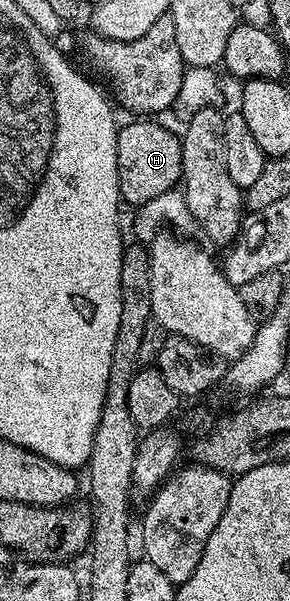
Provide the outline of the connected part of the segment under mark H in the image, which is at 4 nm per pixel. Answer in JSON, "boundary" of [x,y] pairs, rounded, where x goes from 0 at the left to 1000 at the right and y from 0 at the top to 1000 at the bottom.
{"boundary":[[[466,200],[441,210],[414,208],[403,226],[403,293],[410,328],[455,346],[497,343],[514,333],[541,333],[555,319],[583,319],[621,308],[631,293],[621,225],[572,216],[548,200]]]}

